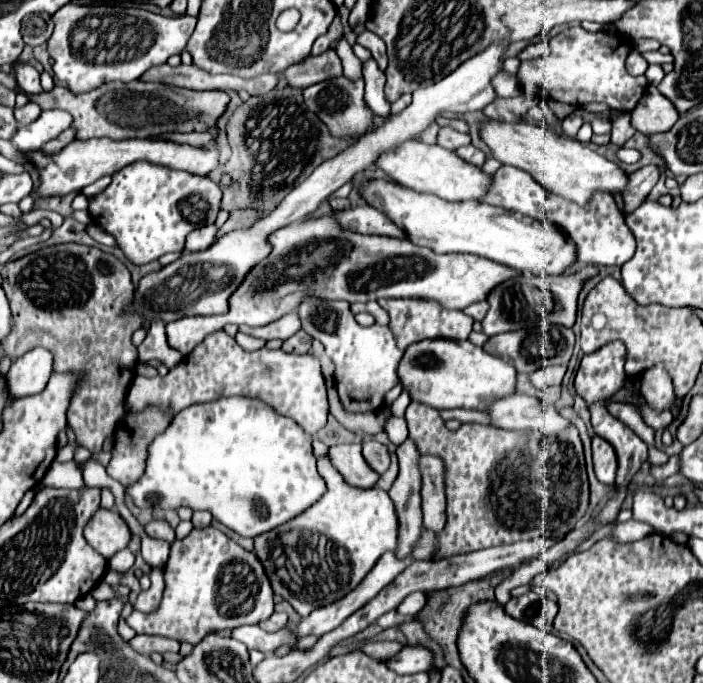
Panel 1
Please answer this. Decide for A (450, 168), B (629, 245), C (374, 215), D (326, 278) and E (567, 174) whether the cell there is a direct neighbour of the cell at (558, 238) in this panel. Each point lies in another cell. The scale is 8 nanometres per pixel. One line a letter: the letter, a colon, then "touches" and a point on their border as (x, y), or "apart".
A: touches (436, 195)
B: touches (541, 221)
C: touches (390, 218)
D: touches (464, 252)
E: apart

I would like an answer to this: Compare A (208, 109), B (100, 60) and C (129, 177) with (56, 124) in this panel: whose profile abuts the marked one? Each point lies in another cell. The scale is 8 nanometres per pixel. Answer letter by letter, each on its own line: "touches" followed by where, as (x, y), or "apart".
A: touches (62, 110)
B: apart
C: apart

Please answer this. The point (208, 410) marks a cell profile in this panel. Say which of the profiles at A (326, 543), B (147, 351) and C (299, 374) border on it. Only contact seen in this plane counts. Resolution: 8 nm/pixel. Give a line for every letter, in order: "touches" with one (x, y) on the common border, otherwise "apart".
A: touches (302, 511)
B: apart
C: touches (251, 397)

